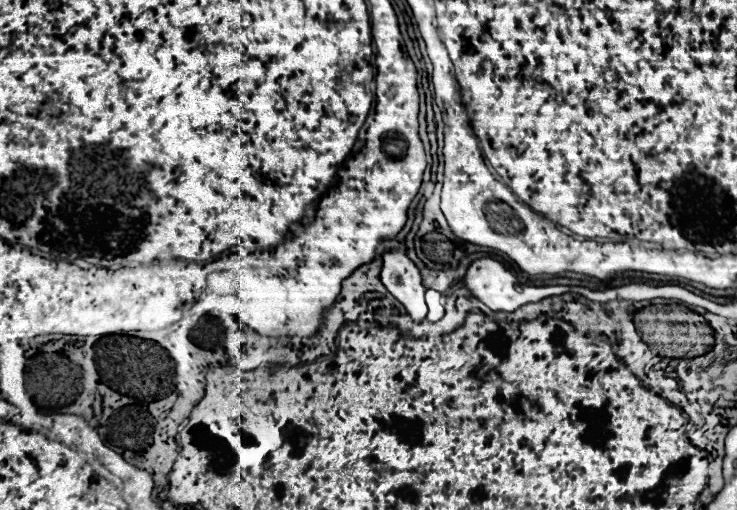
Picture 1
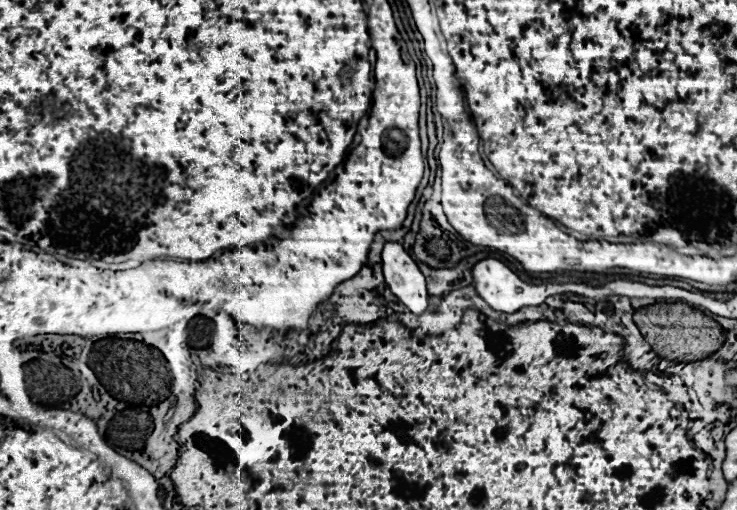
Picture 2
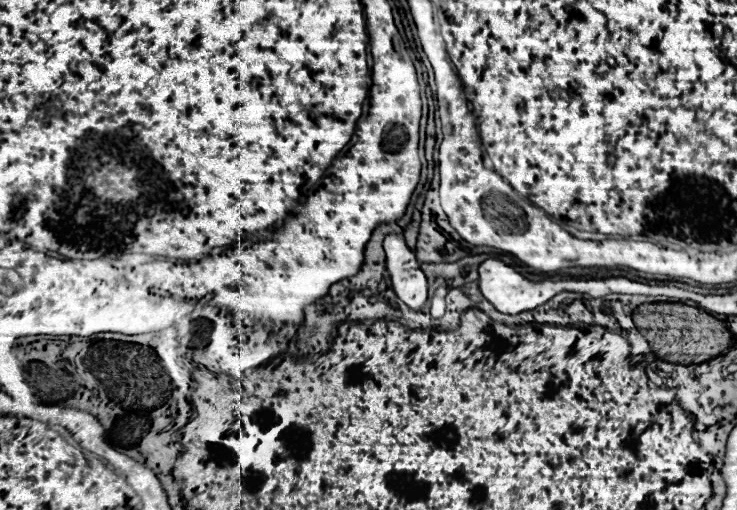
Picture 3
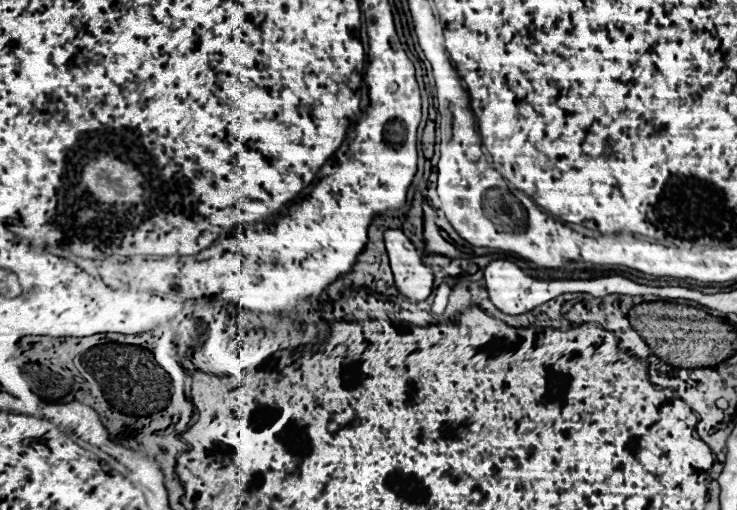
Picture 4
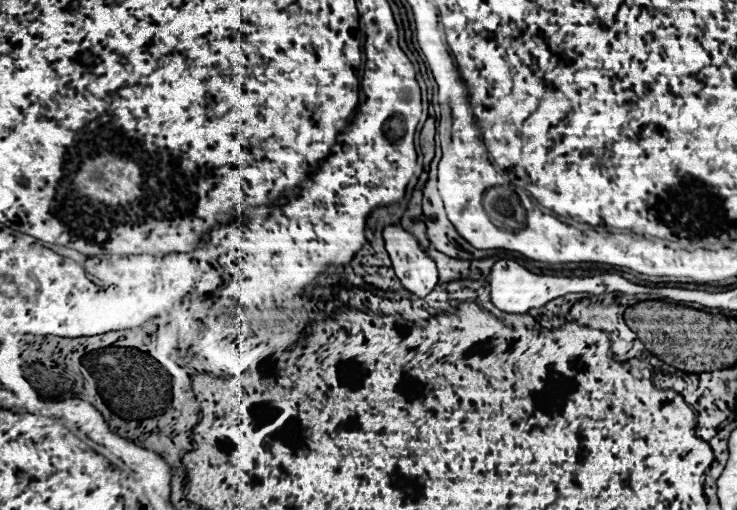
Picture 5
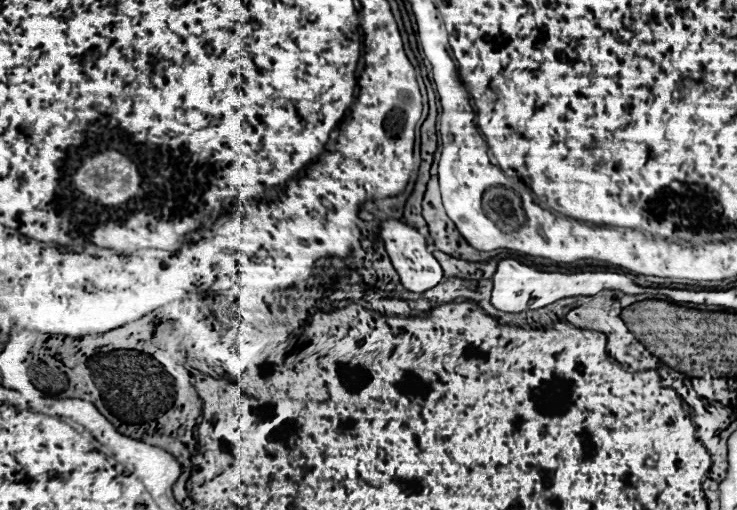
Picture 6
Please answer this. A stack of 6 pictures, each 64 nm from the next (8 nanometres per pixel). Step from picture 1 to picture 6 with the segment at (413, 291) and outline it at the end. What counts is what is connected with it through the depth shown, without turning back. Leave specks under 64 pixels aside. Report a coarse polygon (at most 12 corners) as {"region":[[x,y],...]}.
{"region":[[400,220],[380,236],[404,288],[422,294],[442,280],[424,236]]}

